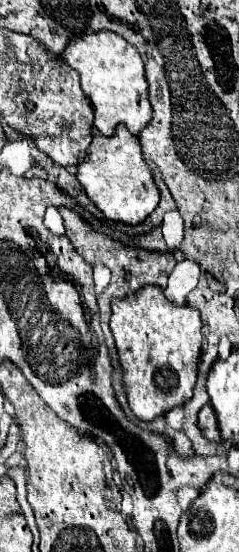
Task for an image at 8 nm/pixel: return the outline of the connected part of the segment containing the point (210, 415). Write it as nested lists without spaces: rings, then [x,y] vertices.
[[[205,405],[201,411],[199,411],[199,427],[203,431],[203,435],[209,439],[209,441],[215,441],[219,443],[221,441],[221,435],[217,431],[217,417],[215,417],[215,411],[211,405]]]

